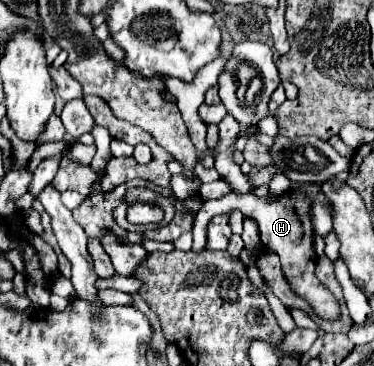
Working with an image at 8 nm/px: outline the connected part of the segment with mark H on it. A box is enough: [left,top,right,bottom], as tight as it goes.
[211,193,341,321]

